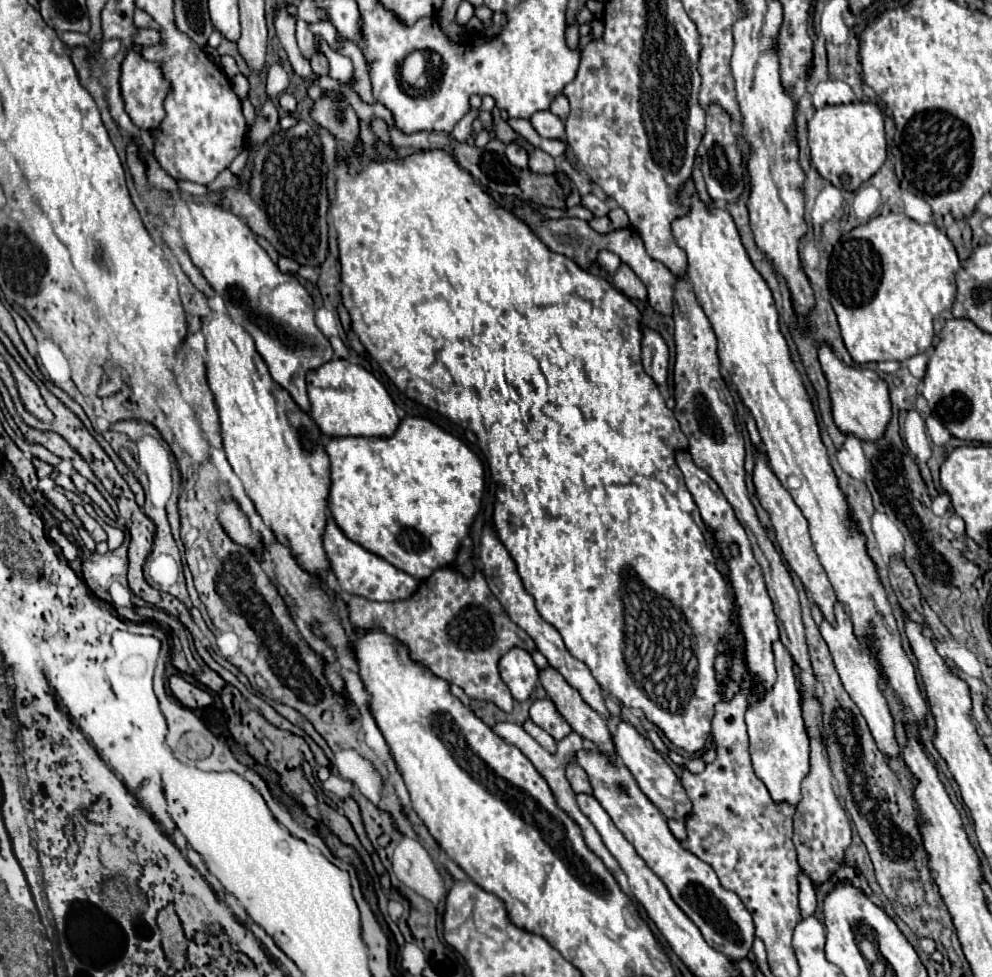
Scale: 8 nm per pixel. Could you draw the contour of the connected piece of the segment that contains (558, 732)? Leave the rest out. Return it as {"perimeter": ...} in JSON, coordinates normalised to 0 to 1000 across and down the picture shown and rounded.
{"perimeter":[[[552,714],[540,716],[534,723],[534,737],[546,747],[550,747],[558,757],[567,757],[577,749],[575,743],[571,743],[571,737],[563,731],[563,727],[558,727],[558,721]]]}

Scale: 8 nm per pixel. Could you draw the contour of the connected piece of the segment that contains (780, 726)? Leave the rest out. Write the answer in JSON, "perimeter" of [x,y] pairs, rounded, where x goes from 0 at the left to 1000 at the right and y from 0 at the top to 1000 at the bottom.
{"perimeter":[[[786,655],[780,657],[780,673],[784,694],[776,710],[772,710],[772,714],[768,714],[764,723],[756,723],[756,727],[752,729],[756,774],[762,794],[772,802],[778,819],[784,823],[788,821],[804,823],[808,817],[806,802],[817,792],[817,759],[808,737],[806,710],[798,688],[798,671],[794,669],[794,665],[788,661]]]}

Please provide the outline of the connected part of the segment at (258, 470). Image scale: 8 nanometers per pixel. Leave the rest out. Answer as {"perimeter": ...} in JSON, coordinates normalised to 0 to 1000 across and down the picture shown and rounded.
{"perimeter":[[[212,321],[204,336],[192,344],[190,344],[188,351],[190,354],[195,355],[195,358],[204,366],[207,371],[208,385],[210,385],[210,393],[212,393],[212,399],[216,403],[216,410],[220,416],[220,422],[222,422],[222,432],[224,432],[224,450],[226,450],[226,463],[228,463],[228,469],[236,481],[236,485],[244,491],[244,497],[248,502],[248,508],[254,512],[258,524],[262,526],[262,530],[266,532],[266,536],[274,542],[276,551],[288,559],[292,563],[292,567],[296,569],[296,573],[300,575],[300,579],[304,583],[308,583],[310,588],[317,588],[317,590],[323,590],[325,585],[333,585],[333,573],[327,565],[327,559],[325,559],[325,549],[327,549],[327,540],[329,540],[329,534],[331,534],[331,506],[333,506],[333,473],[331,473],[331,465],[329,465],[329,448],[325,448],[325,442],[323,438],[319,436],[319,432],[315,432],[315,428],[294,409],[294,405],[280,393],[272,387],[272,381],[270,381],[270,375],[268,371],[264,368],[264,364],[260,362],[258,354],[256,354],[256,348],[252,346],[252,342],[248,342],[248,338],[244,334],[240,334],[230,321],[226,323],[220,323],[220,321]]]}

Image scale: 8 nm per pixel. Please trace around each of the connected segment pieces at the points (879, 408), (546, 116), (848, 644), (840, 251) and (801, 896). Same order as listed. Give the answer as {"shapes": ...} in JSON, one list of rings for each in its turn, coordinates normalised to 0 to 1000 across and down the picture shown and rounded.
{"shapes":[[[[835,352],[825,354],[825,368],[829,375],[829,381],[835,389],[835,401],[839,409],[839,426],[843,436],[849,444],[861,444],[867,450],[879,450],[889,448],[889,440],[893,440],[893,432],[897,432],[897,405],[893,391],[875,377],[859,377],[851,375]]],[[[542,115],[542,117],[538,117],[536,121],[534,121],[534,125],[536,125],[536,129],[538,129],[538,133],[546,139],[546,141],[565,141],[565,139],[569,139],[569,127],[567,127],[567,123],[563,121],[563,119],[558,119],[556,115]]],[[[843,616],[843,639],[839,641],[835,635],[829,635],[827,639],[827,649],[831,653],[831,657],[835,659],[835,665],[839,669],[839,676],[841,676],[841,682],[847,690],[847,696],[853,704],[853,708],[857,710],[857,714],[863,719],[863,723],[869,727],[869,733],[873,735],[875,743],[877,743],[877,749],[885,762],[885,766],[891,770],[893,776],[897,774],[905,774],[907,766],[903,762],[903,755],[901,755],[901,741],[899,741],[899,733],[897,733],[897,727],[895,727],[895,721],[893,721],[893,714],[889,712],[887,704],[885,704],[885,684],[881,680],[881,676],[877,673],[877,669],[873,665],[869,665],[869,661],[865,661],[865,653],[861,653],[861,647],[859,647],[859,637],[855,633],[855,628],[851,626],[849,618]]],[[[897,217],[893,221],[881,221],[873,229],[863,231],[855,240],[849,240],[841,252],[835,282],[839,315],[845,323],[847,340],[853,358],[865,373],[887,368],[915,368],[929,362],[940,354],[942,328],[956,315],[960,315],[964,303],[964,278],[968,274],[966,260],[958,244],[940,227],[925,229],[911,217]]],[[[806,895],[804,899],[804,921],[806,921],[806,933],[808,940],[815,940],[821,936],[823,931],[823,917],[821,917],[821,905],[817,903],[817,899],[813,899],[813,895]]]]}

